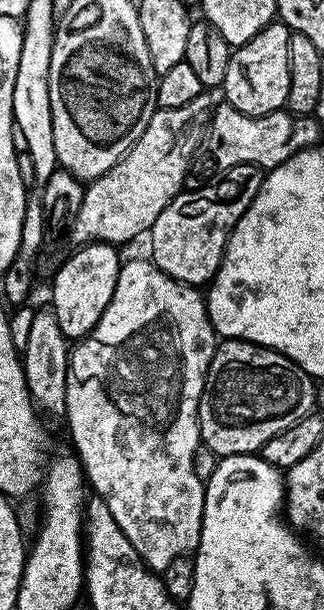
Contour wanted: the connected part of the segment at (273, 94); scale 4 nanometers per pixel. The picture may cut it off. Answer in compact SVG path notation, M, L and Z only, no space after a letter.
M274 21L259 29L259 33L251 37L251 41L247 41L241 47L232 48L233 56L231 61L227 61L227 77L223 84L224 102L239 109L239 113L248 115L266 115L285 107L291 85L287 57L290 34L287 24Z

